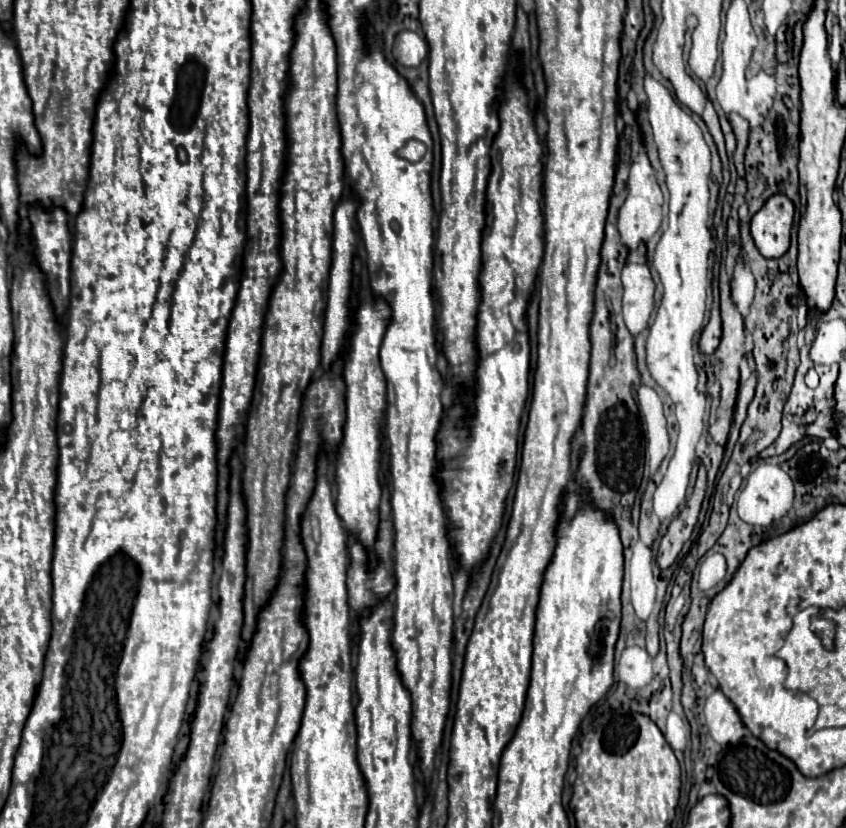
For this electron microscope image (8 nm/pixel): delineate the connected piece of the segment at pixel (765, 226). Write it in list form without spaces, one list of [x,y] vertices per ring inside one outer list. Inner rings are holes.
[[[772,195],[752,217],[750,231],[758,251],[766,259],[782,257],[790,247],[794,205],[786,195]]]

